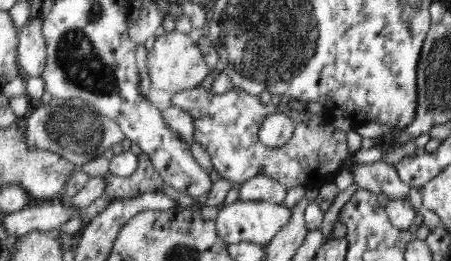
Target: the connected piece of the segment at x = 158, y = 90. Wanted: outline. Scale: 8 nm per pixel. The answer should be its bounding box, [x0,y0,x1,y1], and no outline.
[147,30,209,112]

